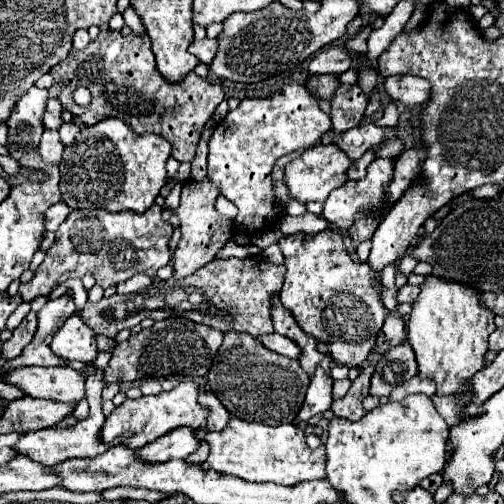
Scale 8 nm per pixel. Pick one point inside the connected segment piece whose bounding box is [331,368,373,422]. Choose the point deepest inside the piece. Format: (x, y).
(351, 408)

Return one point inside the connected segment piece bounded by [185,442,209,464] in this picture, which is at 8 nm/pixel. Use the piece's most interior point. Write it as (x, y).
(199, 456)

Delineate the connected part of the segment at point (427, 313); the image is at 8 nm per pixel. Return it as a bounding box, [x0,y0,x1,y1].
[407,276,495,394]

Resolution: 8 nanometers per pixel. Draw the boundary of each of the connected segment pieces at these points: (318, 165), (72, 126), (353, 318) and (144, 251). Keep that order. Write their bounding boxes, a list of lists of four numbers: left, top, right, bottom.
[[285,144,351,204],[59,122,79,146],[279,230,387,366],[19,204,173,302]]

